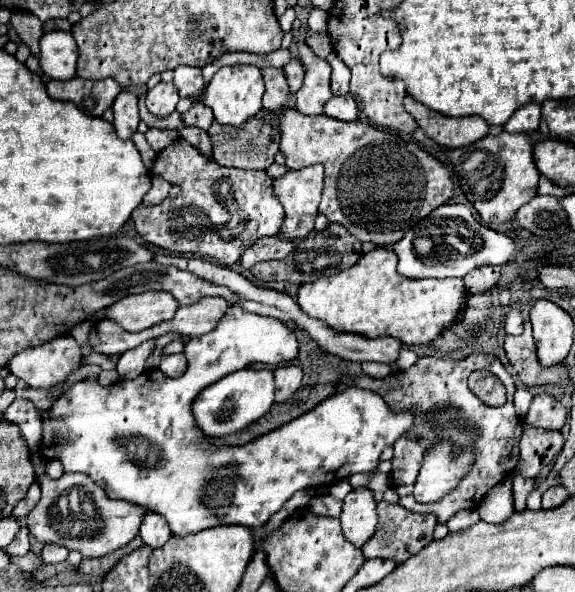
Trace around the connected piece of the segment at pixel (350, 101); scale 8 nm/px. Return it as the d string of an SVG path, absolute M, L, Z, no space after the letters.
M353 94L333 96L325 104L325 114L331 118L337 118L337 120L343 120L343 122L353 122L359 118L359 104Z

